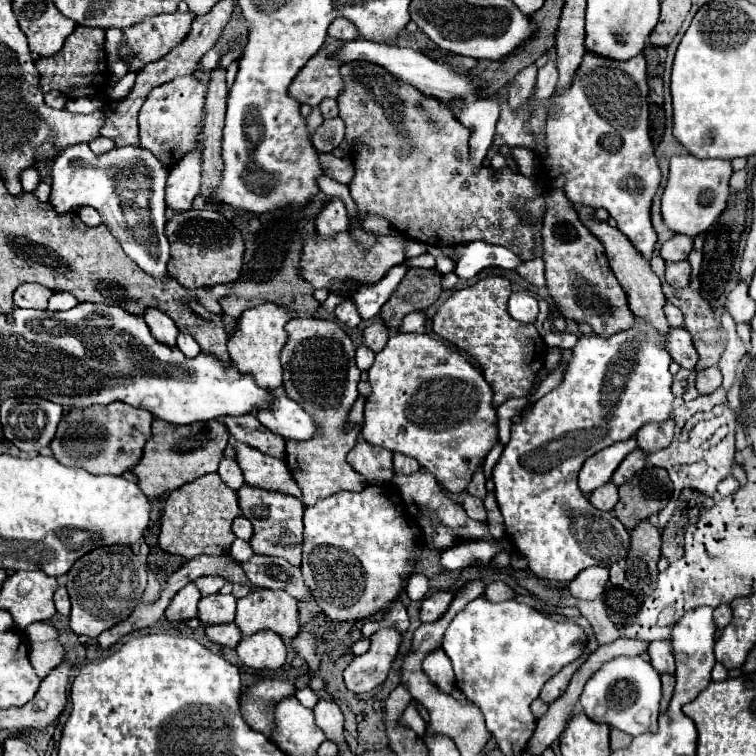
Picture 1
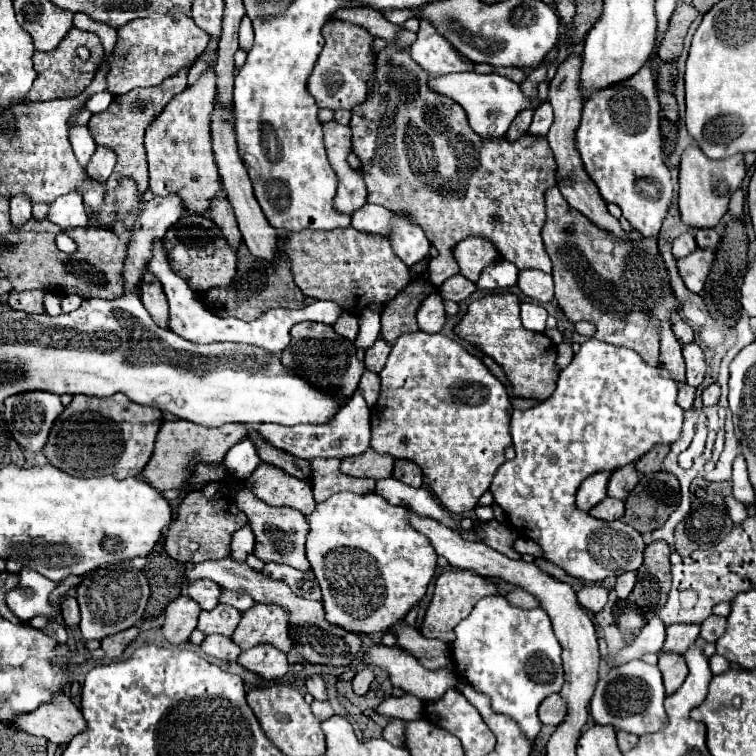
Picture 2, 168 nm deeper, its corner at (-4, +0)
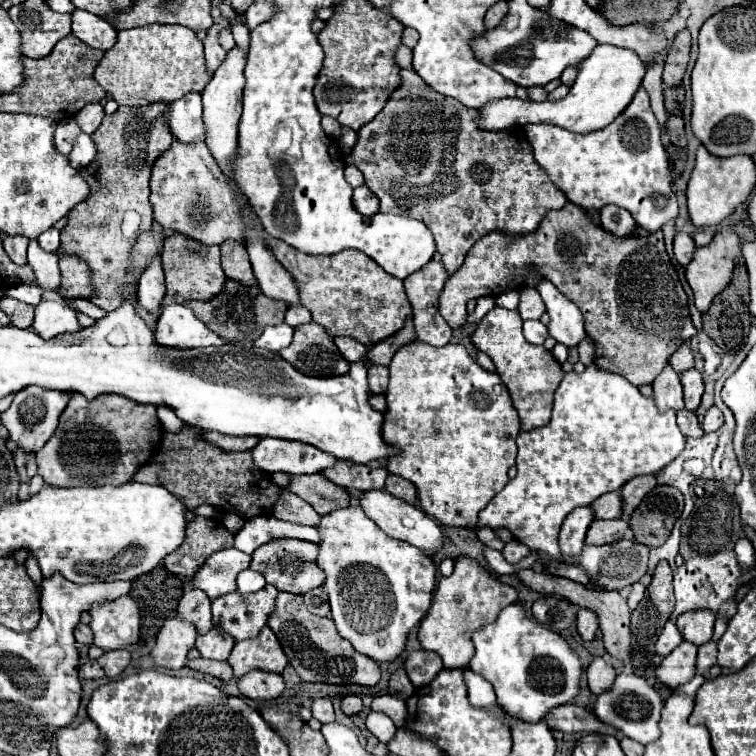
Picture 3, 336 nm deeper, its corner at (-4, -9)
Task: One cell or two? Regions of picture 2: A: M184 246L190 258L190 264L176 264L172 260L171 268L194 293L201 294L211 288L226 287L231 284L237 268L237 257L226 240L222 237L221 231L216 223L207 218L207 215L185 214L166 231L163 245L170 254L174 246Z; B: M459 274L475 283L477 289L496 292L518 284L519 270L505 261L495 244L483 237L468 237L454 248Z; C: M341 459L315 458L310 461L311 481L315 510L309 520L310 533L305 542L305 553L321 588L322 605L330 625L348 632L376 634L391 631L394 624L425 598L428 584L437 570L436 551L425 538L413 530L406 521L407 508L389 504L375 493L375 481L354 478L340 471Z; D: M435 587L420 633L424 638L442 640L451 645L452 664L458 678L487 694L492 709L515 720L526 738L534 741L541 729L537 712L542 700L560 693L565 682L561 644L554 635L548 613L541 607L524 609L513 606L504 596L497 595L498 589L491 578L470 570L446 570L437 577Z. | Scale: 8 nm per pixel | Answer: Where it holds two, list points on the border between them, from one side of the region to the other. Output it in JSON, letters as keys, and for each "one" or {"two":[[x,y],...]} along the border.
{"A":"one","B":{"two":[[502,259],[498,259],[488,265],[474,282]]},"C":{"two":[[374,492],[353,493],[351,491],[337,491],[323,501],[315,503]]},"D":{"two":[[496,595],[485,595],[453,628],[454,638],[451,644]]}}

